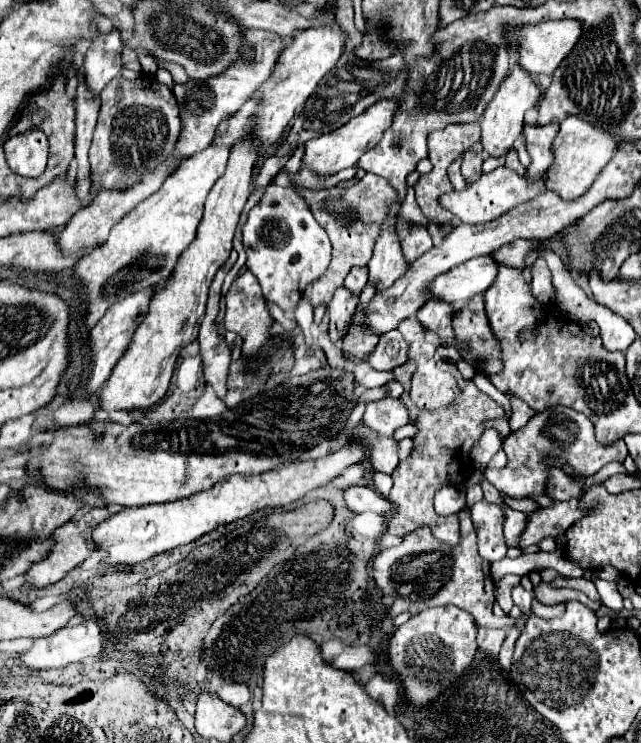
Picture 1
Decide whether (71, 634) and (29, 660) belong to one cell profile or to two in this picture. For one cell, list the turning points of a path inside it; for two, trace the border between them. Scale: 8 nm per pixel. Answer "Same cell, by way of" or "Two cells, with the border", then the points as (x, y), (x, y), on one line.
Same cell, by way of (61, 651)

